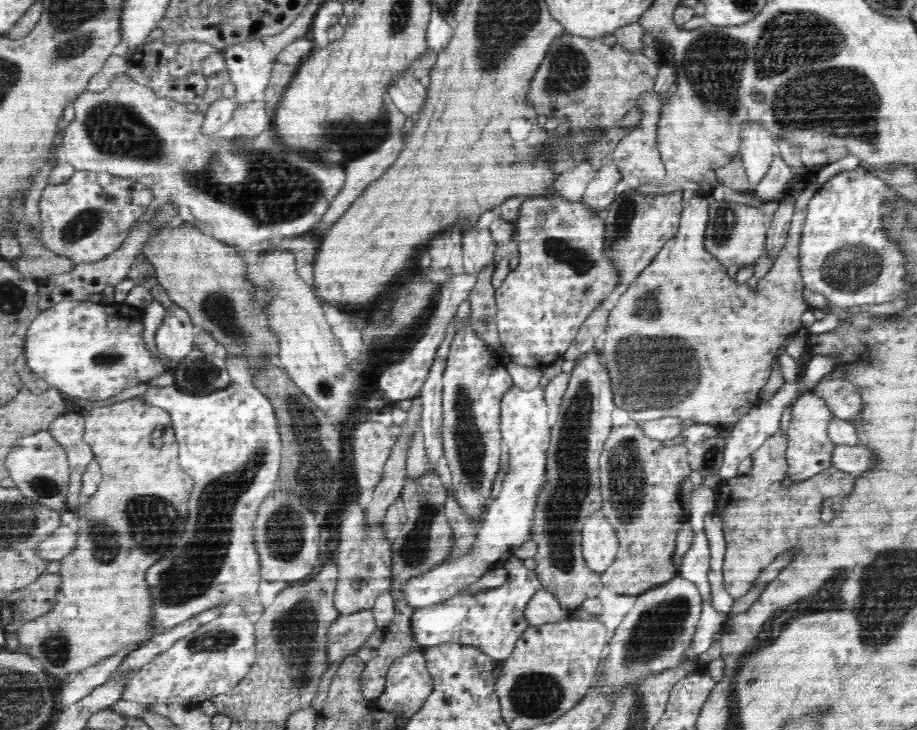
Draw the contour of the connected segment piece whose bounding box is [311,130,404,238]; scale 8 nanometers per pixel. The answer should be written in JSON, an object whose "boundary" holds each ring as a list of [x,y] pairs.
{"boundary":[[[396,130],[378,146],[378,150],[346,166],[344,190],[338,194],[338,198],[332,202],[328,212],[325,212],[325,215],[312,228],[311,234],[316,234],[320,238],[328,234],[328,228],[350,208],[350,204],[356,202],[356,198],[364,192],[364,188],[376,178],[380,178],[384,170],[388,170],[388,166],[392,166],[392,162],[398,158],[398,152],[402,150],[402,142],[404,142],[402,130]]]}

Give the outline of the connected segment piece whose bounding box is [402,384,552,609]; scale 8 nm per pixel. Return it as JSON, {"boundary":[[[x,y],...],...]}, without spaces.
{"boundary":[[[515,385],[506,392],[501,401],[501,439],[504,444],[506,462],[510,465],[505,477],[501,480],[499,493],[490,501],[485,513],[484,524],[478,530],[473,547],[458,558],[448,559],[436,568],[432,568],[426,574],[414,576],[404,584],[404,599],[408,605],[415,609],[446,602],[449,598],[464,591],[466,586],[478,582],[489,571],[504,568],[505,563],[514,556],[516,548],[524,544],[524,540],[531,539],[531,531],[534,525],[534,508],[538,502],[538,492],[544,488],[547,471],[547,453],[551,440],[551,426],[548,423],[548,408],[544,401],[544,385],[540,385],[532,391],[524,391]]]}

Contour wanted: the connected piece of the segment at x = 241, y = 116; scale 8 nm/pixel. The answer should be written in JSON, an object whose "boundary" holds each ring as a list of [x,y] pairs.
{"boundary":[[[253,100],[254,104],[246,108],[238,108],[234,112],[234,122],[240,130],[240,136],[248,142],[258,136],[258,132],[268,130],[274,119],[271,119],[266,112],[264,100]]]}

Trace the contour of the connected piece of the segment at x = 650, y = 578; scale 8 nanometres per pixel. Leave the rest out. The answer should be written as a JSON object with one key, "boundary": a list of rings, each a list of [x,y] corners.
{"boundary":[[[631,419],[626,425],[613,428],[604,442],[604,451],[599,461],[600,490],[602,494],[601,511],[608,524],[614,529],[619,540],[618,556],[600,575],[604,586],[619,595],[634,596],[642,594],[664,582],[670,582],[678,574],[672,565],[676,538],[680,528],[688,521],[688,512],[680,495],[680,482],[690,474],[688,465],[689,447],[684,444],[665,446],[660,440],[646,437],[640,429],[640,421]]]}

